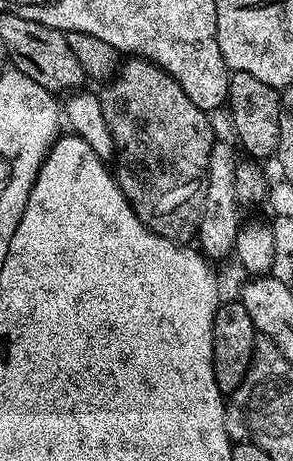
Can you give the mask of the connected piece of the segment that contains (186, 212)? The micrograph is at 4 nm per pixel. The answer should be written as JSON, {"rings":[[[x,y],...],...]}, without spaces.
{"rings":[[[140,57],[126,58],[118,66],[113,78],[108,80],[102,87],[105,88],[99,91],[99,98],[103,105],[103,117],[107,117],[107,129],[111,129],[111,137],[115,137],[115,145],[117,146],[117,159],[119,162],[116,164],[115,174],[117,182],[120,183],[123,193],[131,205],[131,209],[135,209],[139,221],[143,221],[143,225],[147,225],[147,229],[159,233],[159,237],[167,237],[167,241],[172,243],[192,244],[197,238],[197,226],[201,220],[201,206],[205,200],[205,182],[209,176],[209,162],[215,154],[215,147],[213,147],[213,123],[209,120],[212,118],[206,111],[199,109],[199,105],[192,103],[191,97],[187,97],[187,93],[183,93],[179,81],[175,81],[175,77],[168,75],[159,64],[152,63],[149,59]]]}

